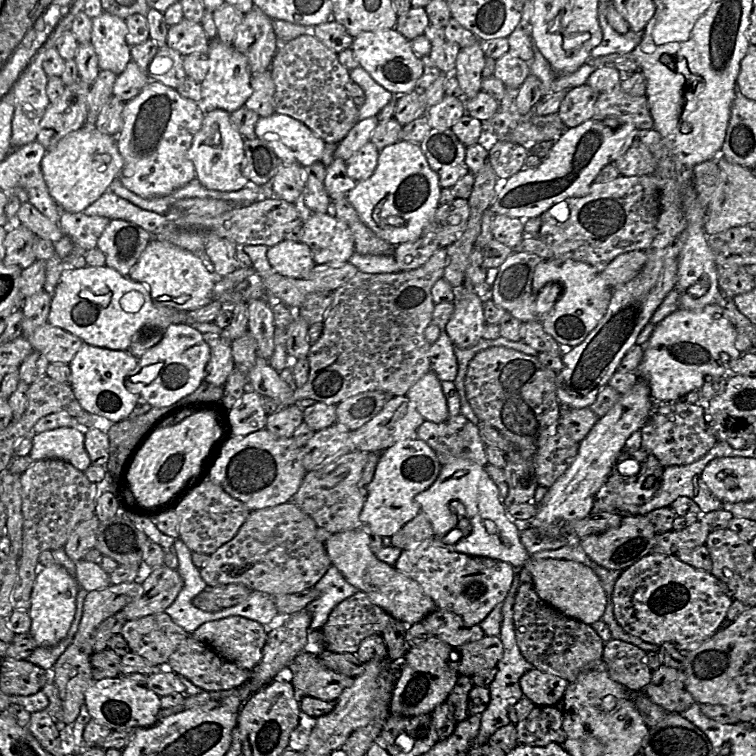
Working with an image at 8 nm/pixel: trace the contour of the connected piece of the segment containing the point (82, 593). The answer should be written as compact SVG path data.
M79 588L78 594L76 596L76 612L73 622L67 635L55 646L52 647L37 647L32 654L27 658L27 660L46 671L52 671L55 663L59 657L64 653L64 651L71 645L74 636L78 630L82 614L83 614L83 604L87 595L87 591Z

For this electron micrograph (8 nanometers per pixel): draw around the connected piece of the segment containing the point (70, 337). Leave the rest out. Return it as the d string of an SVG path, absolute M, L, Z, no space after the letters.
M49 323L38 327L26 339L51 364L69 364L84 343L79 337Z

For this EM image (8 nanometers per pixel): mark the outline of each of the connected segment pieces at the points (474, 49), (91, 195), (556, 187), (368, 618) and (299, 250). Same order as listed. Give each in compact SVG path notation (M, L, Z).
M482 42L460 48L453 74L456 76L464 99L473 98L481 91L482 70L485 65Z
M85 124L64 136L53 148L45 150L41 171L49 194L61 211L80 213L109 191L110 183L119 177L122 166L123 158L118 150L116 137L100 132L95 125Z
M596 118L566 129L538 166L522 168L508 179L498 178L496 196L490 205L490 211L494 215L525 220L541 216L550 207L565 199L588 195L600 170L627 151L638 131L628 123L612 129Z
M358 591L337 604L321 629L326 650L355 654L361 642L372 635L381 635L394 619L387 611L370 600L366 593Z
M284 239L268 247L267 259L274 271L281 275L303 279L316 265L311 249L303 242Z

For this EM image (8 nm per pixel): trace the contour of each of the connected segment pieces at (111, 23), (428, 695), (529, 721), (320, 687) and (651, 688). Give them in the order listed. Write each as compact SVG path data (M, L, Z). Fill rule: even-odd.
M103 11L92 19L91 43L97 53L100 70L118 75L126 68L132 59L127 33L126 22L116 15Z
M435 636L418 646L410 647L398 669L389 714L403 717L431 714L438 705L445 702L457 682L460 676L457 672L459 662L458 647L452 647ZM450 655L457 665L456 670L449 666Z
M535 706L528 717L515 726L519 745L563 745L567 739L563 729L563 713L556 707Z
M307 651L294 658L281 678L290 681L298 697L310 696L335 702L354 681L352 677L325 667L316 654Z
M663 664L652 672L651 681L643 689L643 693L668 713L682 713L695 703L686 688L686 676L683 669L675 669Z

